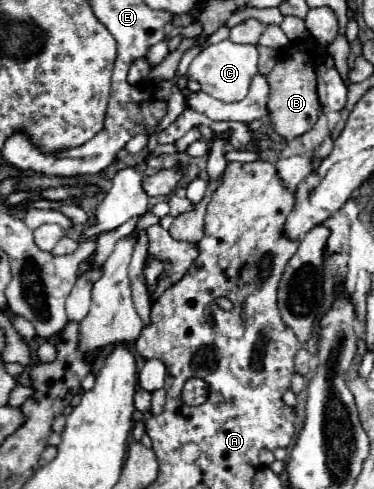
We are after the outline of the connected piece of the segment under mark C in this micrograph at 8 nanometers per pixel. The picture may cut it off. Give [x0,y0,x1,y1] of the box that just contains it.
[189,39,257,103]

